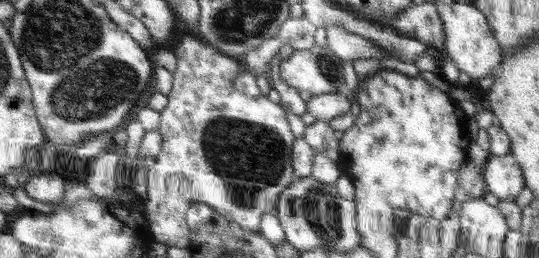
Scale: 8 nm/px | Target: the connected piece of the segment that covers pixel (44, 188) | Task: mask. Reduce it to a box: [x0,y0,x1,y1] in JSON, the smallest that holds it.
[24,171,66,204]

